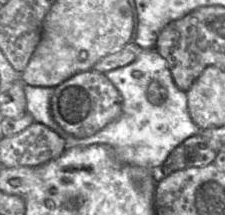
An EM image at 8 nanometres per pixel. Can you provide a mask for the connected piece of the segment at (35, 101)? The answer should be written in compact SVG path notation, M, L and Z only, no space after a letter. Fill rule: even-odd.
M156 48L143 49L135 61L126 66L111 70L105 73L105 75L109 81L117 88L122 96L122 114L118 119L109 123L107 126L92 136L86 138L76 138L67 134L56 123L51 114L50 106L51 97L54 92L53 87L40 87L25 84L24 92L26 96L26 111L33 116L34 122L44 124L58 135L60 135L66 142L66 148L75 146L90 146L95 144L108 145L118 162L157 171L158 174L158 169L162 166L171 151L180 145L184 140L193 135L199 134L201 131L201 129L193 122L190 117L187 107L186 92L182 91L176 86L169 70L167 61L157 52ZM152 81L158 82L166 92L166 99L160 106L152 105L147 100L146 91Z

